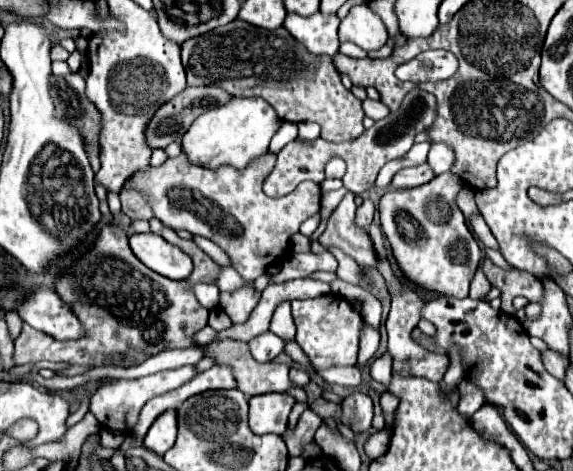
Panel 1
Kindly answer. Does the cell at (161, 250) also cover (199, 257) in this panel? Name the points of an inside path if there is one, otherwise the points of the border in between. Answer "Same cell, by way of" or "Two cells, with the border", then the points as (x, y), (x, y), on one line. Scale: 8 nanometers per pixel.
Two cells, with the border (161, 234), (165, 241), (168, 241), (169, 243), (171, 243), (171, 245), (176, 245), (177, 247), (182, 249), (193, 260), (192, 274), (184, 281)

